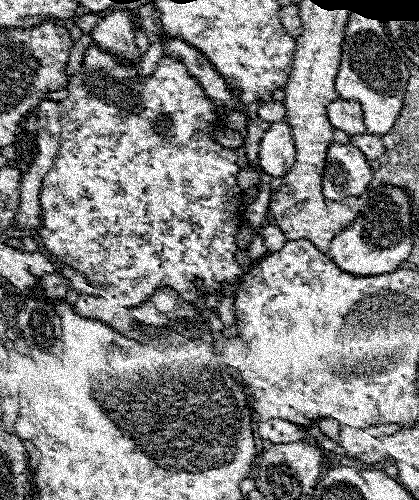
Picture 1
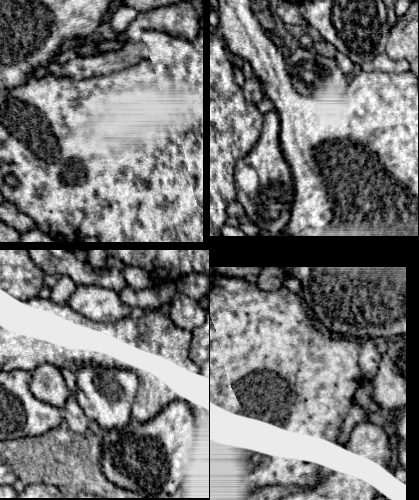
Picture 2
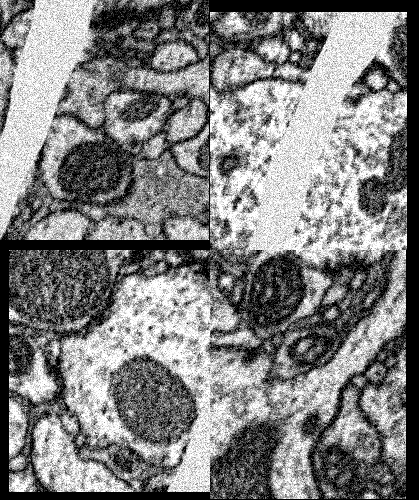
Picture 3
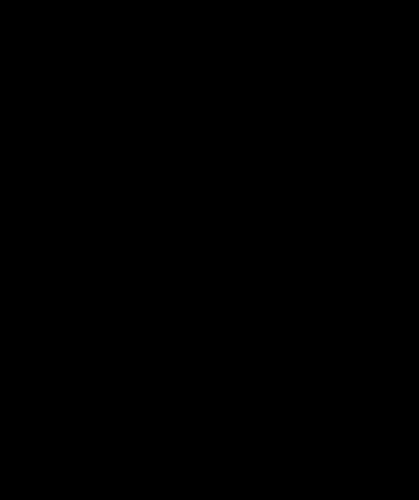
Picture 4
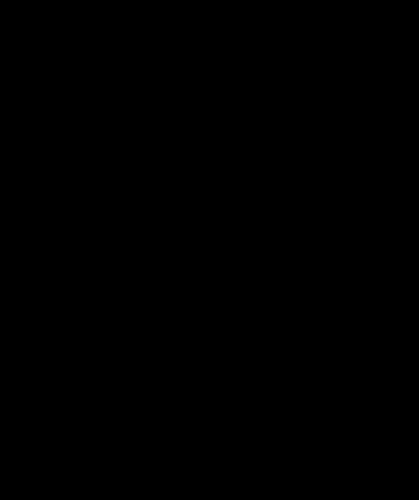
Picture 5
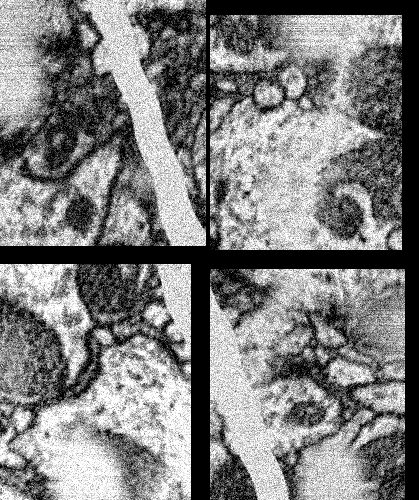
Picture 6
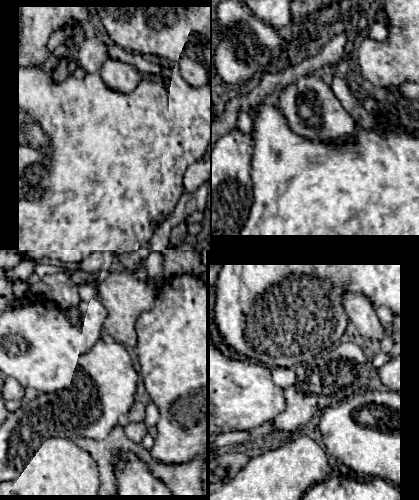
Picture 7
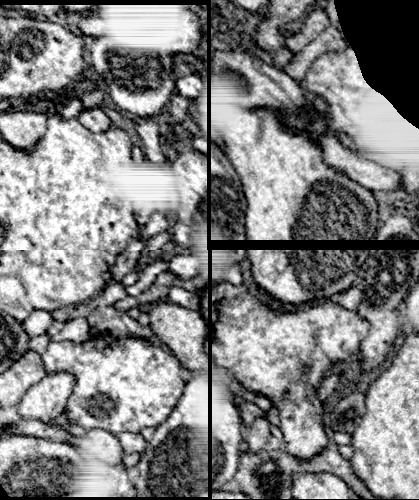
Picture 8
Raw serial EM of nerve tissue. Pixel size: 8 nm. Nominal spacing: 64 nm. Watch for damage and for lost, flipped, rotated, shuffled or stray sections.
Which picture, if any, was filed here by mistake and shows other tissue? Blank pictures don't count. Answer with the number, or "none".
none

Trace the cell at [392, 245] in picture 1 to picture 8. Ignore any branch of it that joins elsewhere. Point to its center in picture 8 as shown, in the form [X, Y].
[193, 451]

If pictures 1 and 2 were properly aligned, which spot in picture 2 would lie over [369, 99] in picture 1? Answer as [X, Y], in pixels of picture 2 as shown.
[31, 401]

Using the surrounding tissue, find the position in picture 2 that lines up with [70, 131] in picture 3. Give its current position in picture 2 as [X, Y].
[162, 424]

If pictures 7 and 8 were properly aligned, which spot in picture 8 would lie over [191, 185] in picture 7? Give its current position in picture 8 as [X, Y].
[144, 214]

